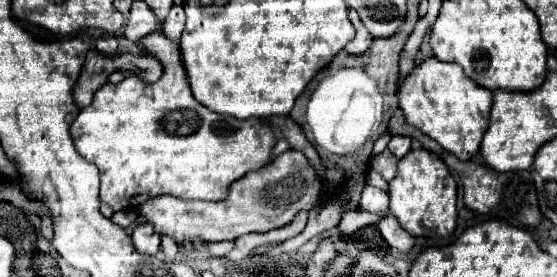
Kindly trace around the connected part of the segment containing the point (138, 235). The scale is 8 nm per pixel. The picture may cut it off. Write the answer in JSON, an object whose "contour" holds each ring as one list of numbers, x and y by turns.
{"contour":[[138,223,132,233,132,241,136,251,144,255,156,255,160,251,160,235,154,233,150,223]]}

